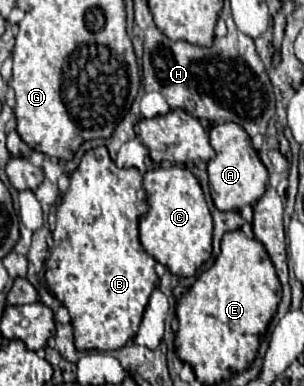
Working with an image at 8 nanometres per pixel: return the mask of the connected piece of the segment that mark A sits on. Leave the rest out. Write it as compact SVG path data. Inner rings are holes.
M228 122L222 126L210 128L210 146L214 148L216 156L208 162L208 176L210 176L210 196L214 206L220 212L228 210L242 210L244 206L252 206L262 194L266 192L268 172L262 164L258 152L252 148L248 134L242 126Z

